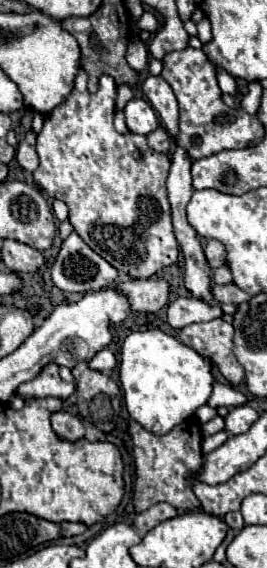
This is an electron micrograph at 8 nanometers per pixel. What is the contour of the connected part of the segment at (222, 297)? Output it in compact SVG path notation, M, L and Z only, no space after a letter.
M227 284L227 286L213 286L213 294L217 298L217 302L221 304L235 304L239 306L241 302L247 302L251 296L245 294L241 288L237 288L235 284Z

